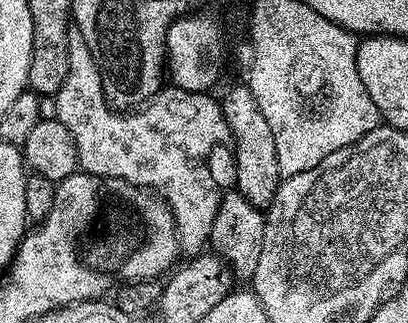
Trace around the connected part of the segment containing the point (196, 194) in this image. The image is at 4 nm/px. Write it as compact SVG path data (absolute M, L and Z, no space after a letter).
M73 34L69 37L69 73L56 94L55 103L55 119L71 130L80 171L89 172L93 176L123 178L164 198L173 212L177 242L182 253L197 254L204 249L201 247L209 244L211 226L215 222L217 207L223 195L222 189L217 189L217 180L209 169L209 155L221 139L229 136L229 127L218 97L213 97L209 92L188 92L176 86L165 86L149 101L147 110L114 110L103 94L101 71L93 51L80 34Z

